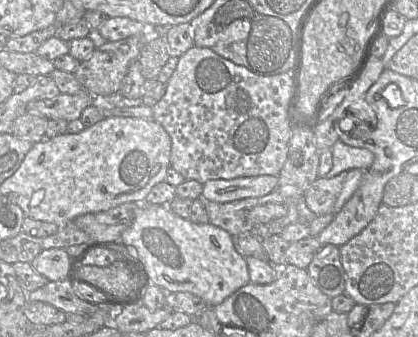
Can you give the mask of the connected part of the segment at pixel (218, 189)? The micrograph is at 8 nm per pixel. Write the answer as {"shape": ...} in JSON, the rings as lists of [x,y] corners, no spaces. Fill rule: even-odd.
{"shape":[[[262,175],[230,180],[215,179],[203,184],[202,197],[218,203],[265,196],[278,185],[278,176]]]}

